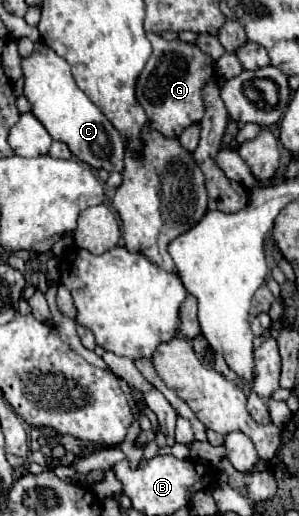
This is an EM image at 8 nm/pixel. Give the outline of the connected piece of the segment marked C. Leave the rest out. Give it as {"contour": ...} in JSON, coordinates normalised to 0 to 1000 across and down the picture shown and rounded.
{"contour":[[[130,78],[104,109],[70,112],[70,136],[84,155],[77,186],[104,198],[104,217],[117,221],[117,229],[130,229],[130,236],[144,236],[144,244],[157,244],[171,267],[224,279],[258,310],[291,314],[311,326],[405,333],[418,298],[411,267],[344,221],[344,213],[331,213],[331,205],[318,205],[291,190],[291,182],[264,174],[264,167],[244,155],[237,128]]]}

